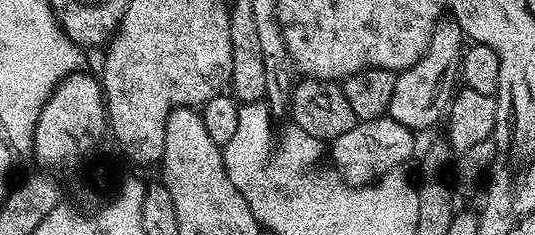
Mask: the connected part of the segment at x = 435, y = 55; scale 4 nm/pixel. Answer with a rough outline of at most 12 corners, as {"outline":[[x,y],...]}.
{"outline":[[439,19],[424,57],[397,72],[389,118],[441,124],[460,79],[464,36]]}

